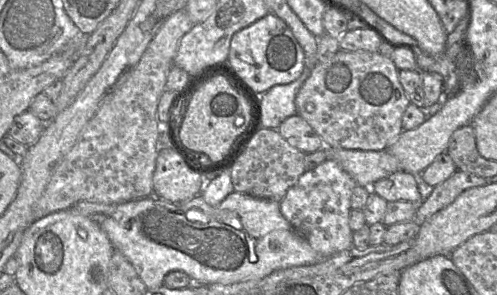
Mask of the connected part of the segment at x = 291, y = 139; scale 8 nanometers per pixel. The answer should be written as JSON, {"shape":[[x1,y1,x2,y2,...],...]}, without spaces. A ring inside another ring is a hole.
{"shape":[[298,114,285,119,277,131,290,145,304,153,315,152,324,147,322,138]]}

